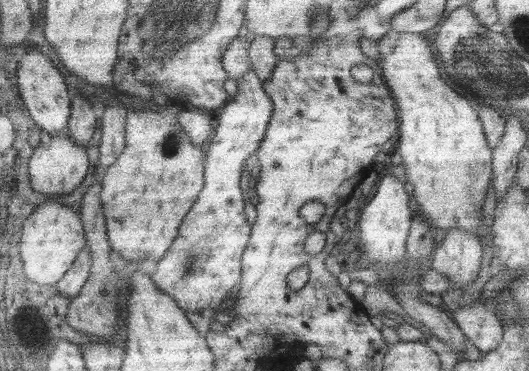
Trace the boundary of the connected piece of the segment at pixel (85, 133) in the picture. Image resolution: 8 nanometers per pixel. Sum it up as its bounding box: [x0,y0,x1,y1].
[66,94,96,147]

